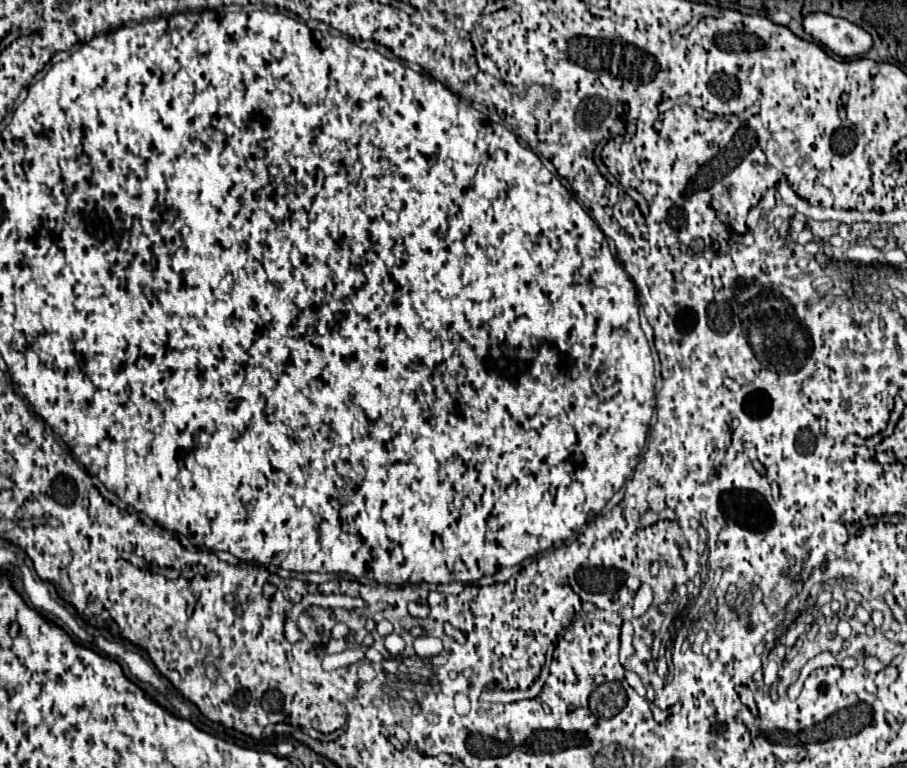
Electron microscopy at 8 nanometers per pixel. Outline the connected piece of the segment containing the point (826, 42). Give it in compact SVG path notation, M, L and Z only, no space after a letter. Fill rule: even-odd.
M825 12L807 14L803 18L803 30L841 58L861 56L871 48L871 36L863 28Z

